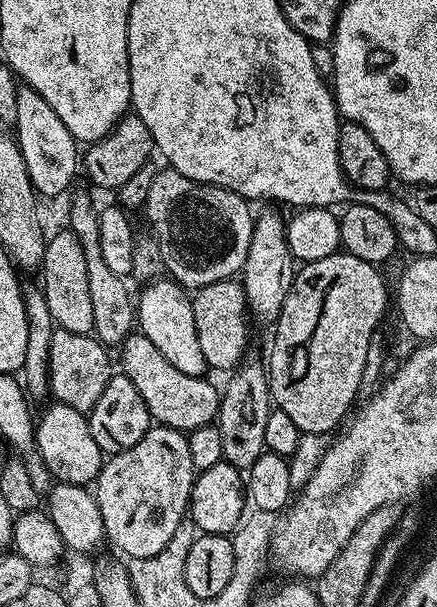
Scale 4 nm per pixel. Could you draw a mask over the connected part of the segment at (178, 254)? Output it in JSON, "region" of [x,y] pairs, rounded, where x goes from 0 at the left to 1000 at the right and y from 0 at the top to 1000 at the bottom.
{"region":[[[371,278],[357,280],[355,290],[350,292],[350,305],[341,305],[341,325],[332,336],[332,349],[336,348],[336,361],[346,366],[346,374],[355,379],[355,400],[364,405],[364,420],[373,425],[373,433],[382,438],[382,446],[394,453],[398,465],[407,468],[412,474],[453,476],[469,470],[487,470],[506,460],[529,460],[531,456],[545,455],[556,445],[556,432],[570,414],[570,397],[574,395],[574,379],[581,374],[579,348],[572,348],[568,329],[558,328],[556,323],[545,321],[538,315],[526,315],[513,308],[492,308],[483,301],[453,301],[442,298],[432,292],[423,292],[414,283],[398,278]]]}

